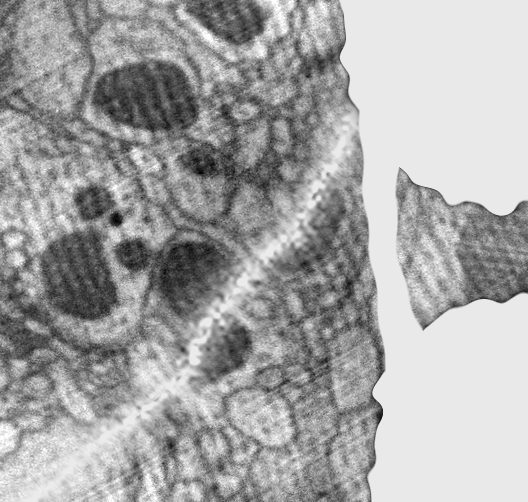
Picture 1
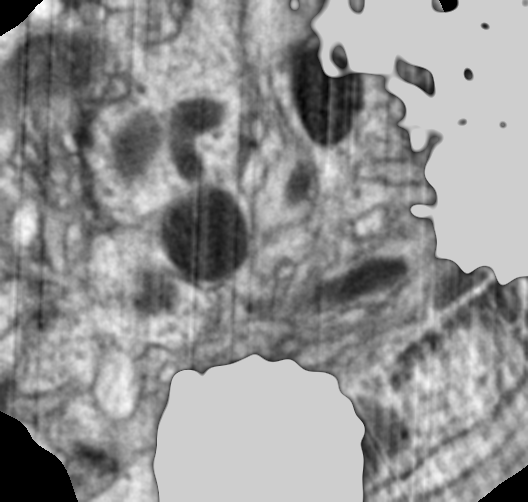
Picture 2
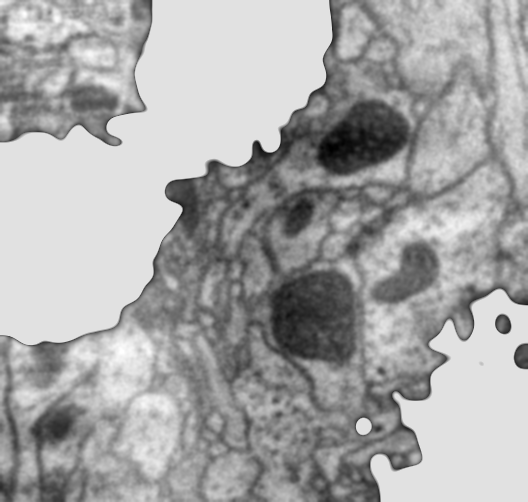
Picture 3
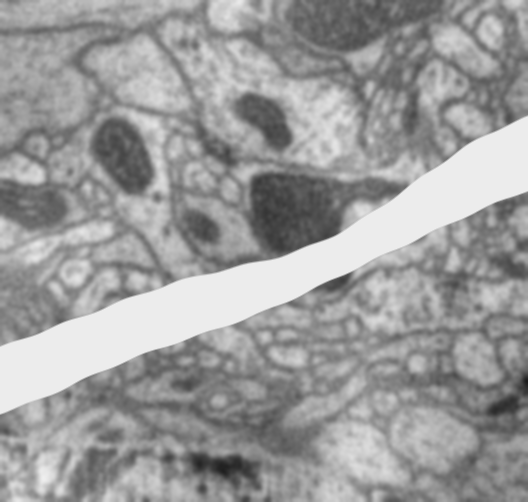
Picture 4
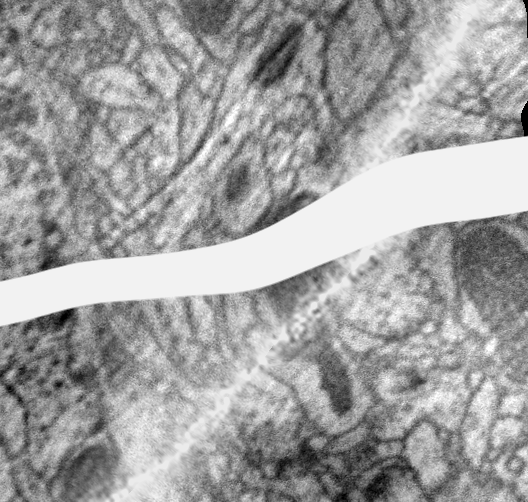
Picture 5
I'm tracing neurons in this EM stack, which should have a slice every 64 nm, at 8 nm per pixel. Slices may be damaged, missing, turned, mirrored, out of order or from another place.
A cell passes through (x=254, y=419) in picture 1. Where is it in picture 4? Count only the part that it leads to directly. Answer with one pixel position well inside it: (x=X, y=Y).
(x=474, y=357)

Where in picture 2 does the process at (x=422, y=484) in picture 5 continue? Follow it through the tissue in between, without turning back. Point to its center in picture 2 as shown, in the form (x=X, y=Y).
(x=24, y=230)

